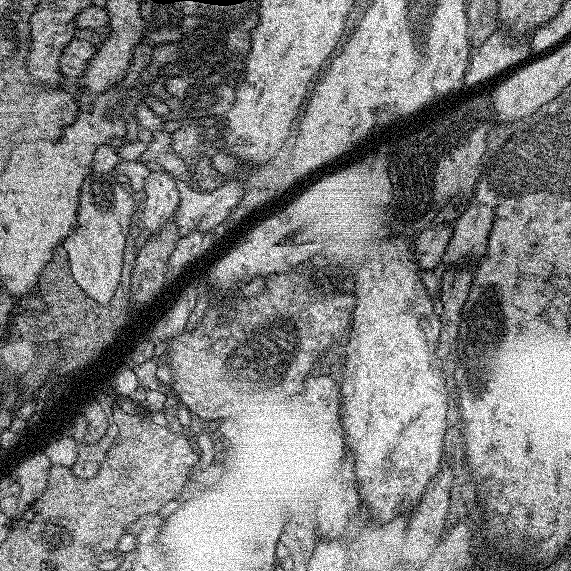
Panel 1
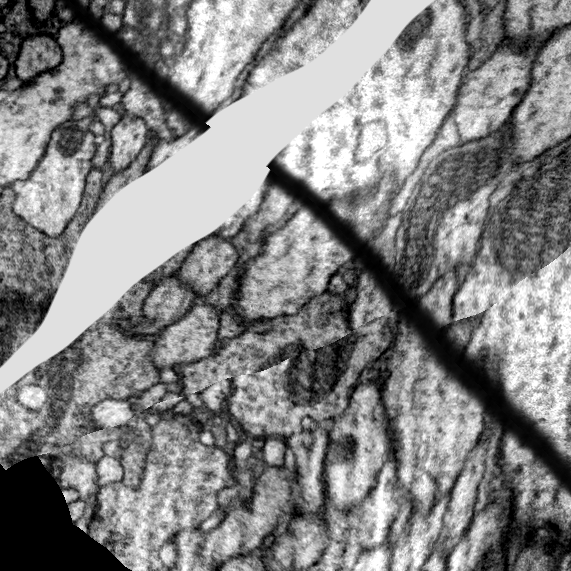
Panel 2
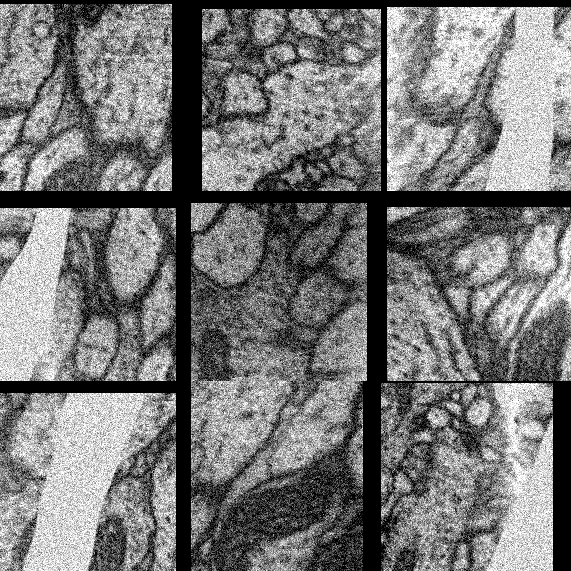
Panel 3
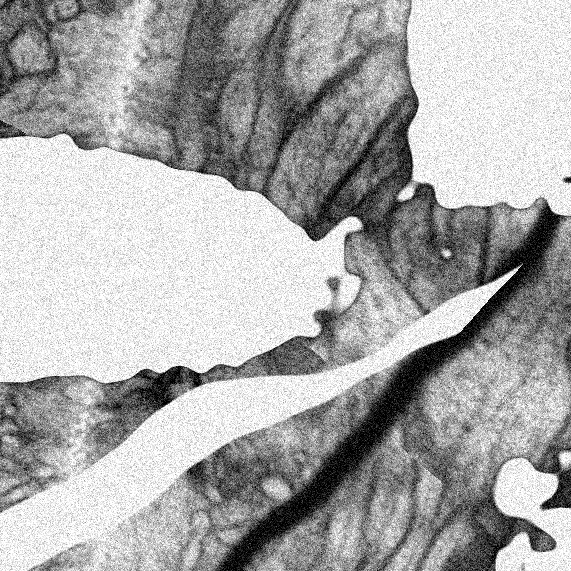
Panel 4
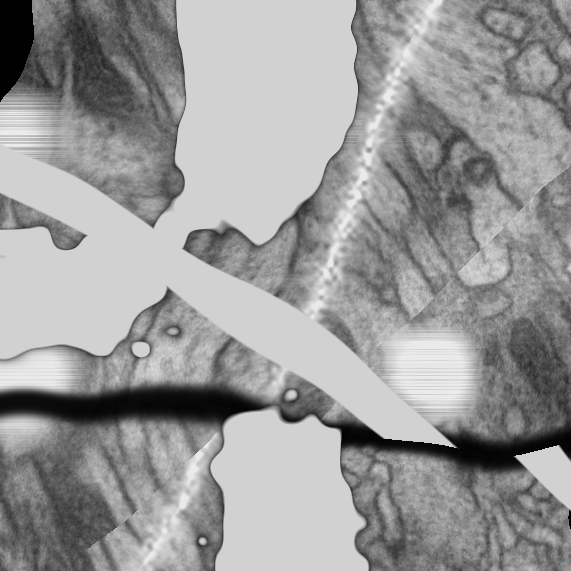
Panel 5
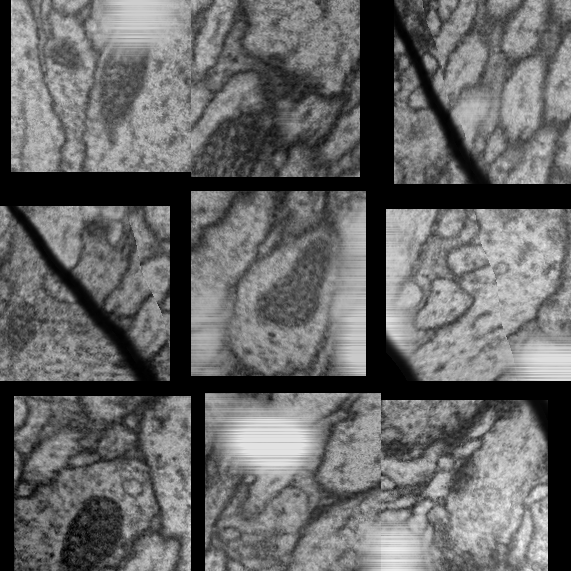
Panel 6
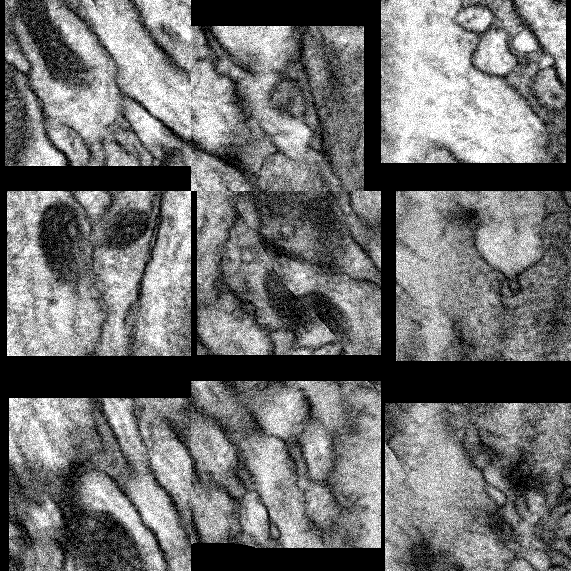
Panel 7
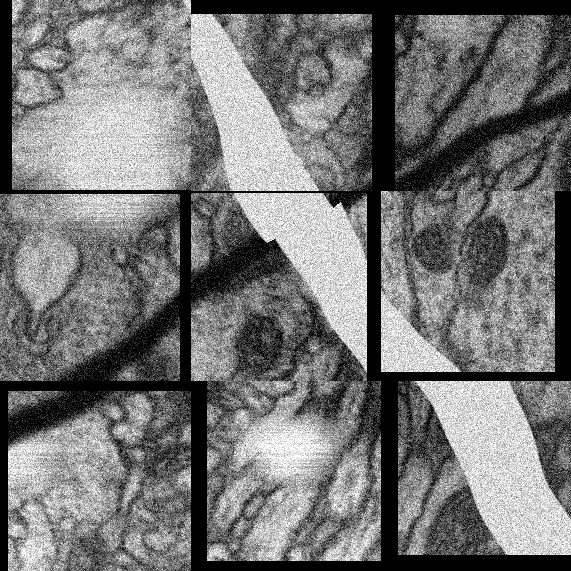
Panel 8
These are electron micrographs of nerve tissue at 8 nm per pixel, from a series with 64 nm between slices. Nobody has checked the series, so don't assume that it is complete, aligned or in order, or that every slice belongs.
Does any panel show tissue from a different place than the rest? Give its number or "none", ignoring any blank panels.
none

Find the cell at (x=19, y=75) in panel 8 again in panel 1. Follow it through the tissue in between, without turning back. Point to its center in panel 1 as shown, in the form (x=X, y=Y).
(x=55, y=109)

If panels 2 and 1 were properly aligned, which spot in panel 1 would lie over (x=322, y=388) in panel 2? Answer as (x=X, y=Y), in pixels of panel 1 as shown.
(x=274, y=376)

